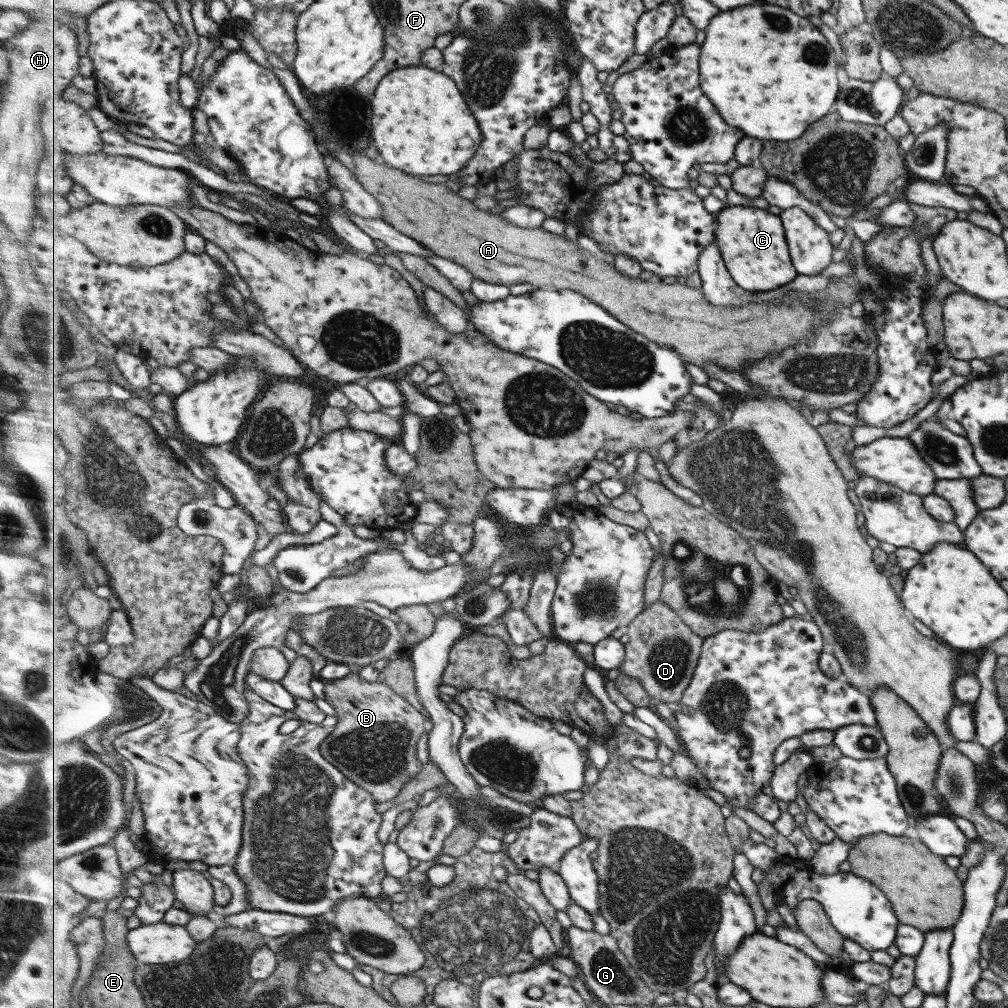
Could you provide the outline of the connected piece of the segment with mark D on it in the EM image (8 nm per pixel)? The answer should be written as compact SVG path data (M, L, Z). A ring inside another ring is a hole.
M663 601L653 604L635 618L628 626L627 634L629 642L625 644L626 660L623 666L619 668L621 673L639 679L647 692L660 702L665 702L670 707L681 703L685 690L689 688L691 679L694 678L699 660L702 657L705 638L697 634L687 622L683 622L683 618Z

